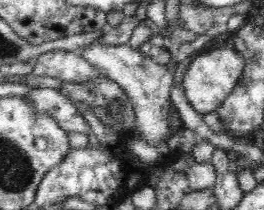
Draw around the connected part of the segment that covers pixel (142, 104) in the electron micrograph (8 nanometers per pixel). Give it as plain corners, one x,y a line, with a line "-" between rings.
98,40
80,47
77,53
84,56
99,75
115,81
128,96
135,111
136,128
142,133
141,139
152,147
168,140
173,105
170,100
170,89
172,89
175,68
173,71
168,70
166,65
153,62
150,56
144,56
139,49
132,49
129,44
106,45

